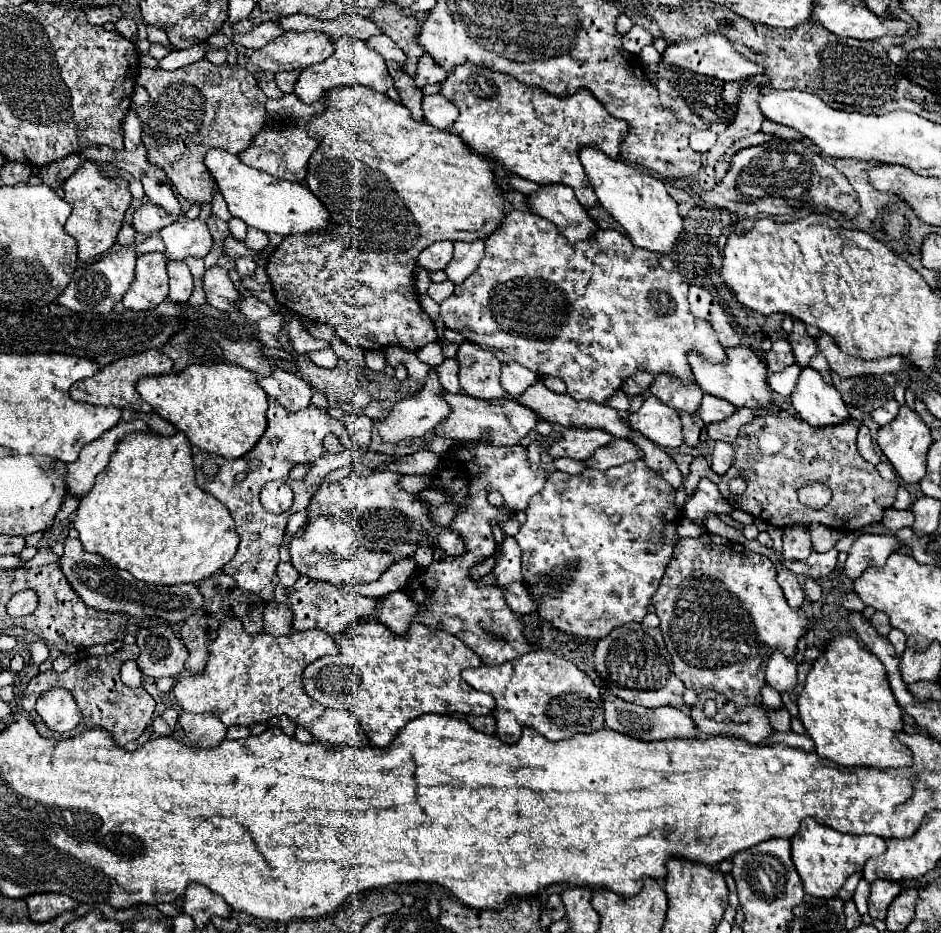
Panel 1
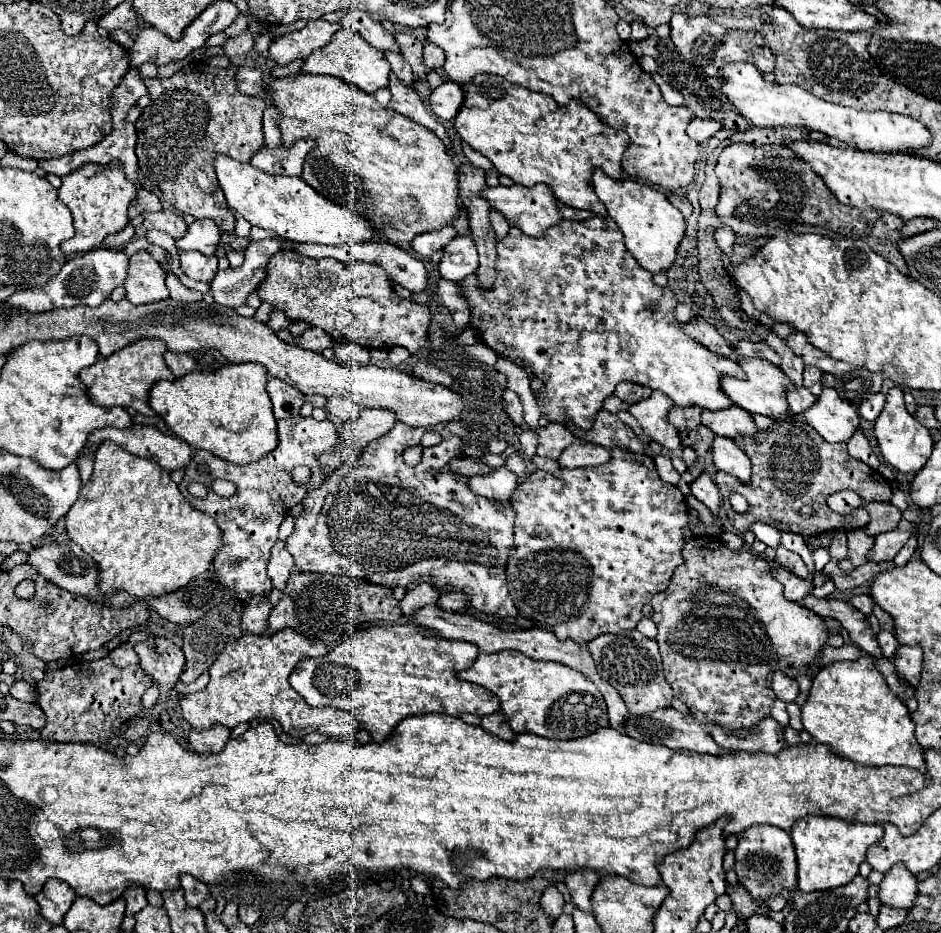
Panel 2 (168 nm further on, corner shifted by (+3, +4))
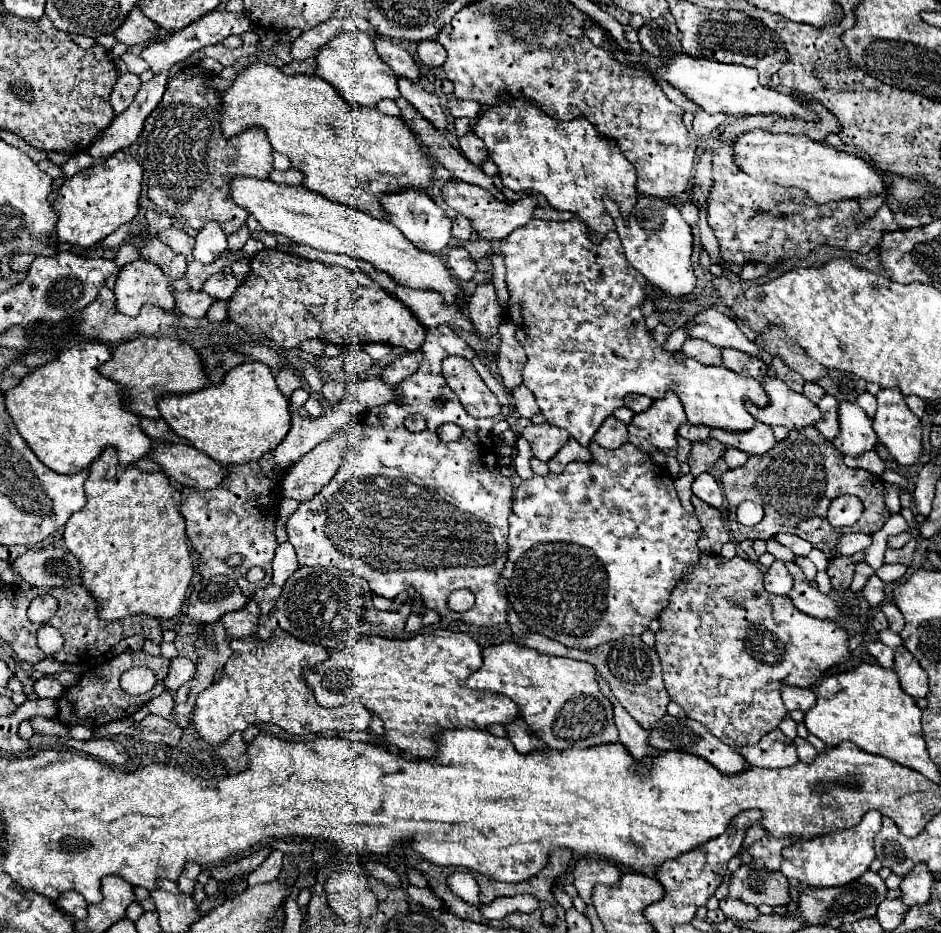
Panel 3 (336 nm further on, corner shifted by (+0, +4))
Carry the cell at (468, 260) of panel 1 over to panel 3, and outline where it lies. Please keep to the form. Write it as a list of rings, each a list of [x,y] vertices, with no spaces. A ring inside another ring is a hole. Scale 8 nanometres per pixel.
[[[452,246],[448,252],[448,268],[450,268],[452,276],[456,276],[462,282],[468,282],[468,280],[472,280],[474,272],[476,272],[476,262],[472,260],[472,256],[466,248]]]

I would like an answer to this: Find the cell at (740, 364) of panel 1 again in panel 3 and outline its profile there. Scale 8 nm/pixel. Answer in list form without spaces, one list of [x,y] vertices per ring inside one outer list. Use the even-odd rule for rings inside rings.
[[[766,376],[762,380],[762,388],[768,396],[766,406],[756,406],[746,400],[748,412],[758,420],[768,426],[780,424],[786,426],[788,430],[792,428],[804,428],[810,424],[816,424],[822,414],[814,402],[810,402],[804,394],[794,392],[788,388],[788,384],[776,376]]]

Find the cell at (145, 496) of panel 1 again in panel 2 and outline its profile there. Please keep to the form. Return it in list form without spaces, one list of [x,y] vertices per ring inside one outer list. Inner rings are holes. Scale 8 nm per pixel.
[[[111,440],[101,442],[101,446],[97,448],[91,480],[83,486],[79,500],[71,506],[65,520],[69,538],[97,562],[97,586],[103,594],[109,596],[113,592],[127,592],[135,598],[151,598],[175,592],[189,580],[203,574],[211,566],[219,546],[223,544],[215,520],[195,510],[183,498],[177,484],[171,482],[169,472],[163,472],[163,468],[159,468],[159,464],[155,464],[153,460],[129,454]]]

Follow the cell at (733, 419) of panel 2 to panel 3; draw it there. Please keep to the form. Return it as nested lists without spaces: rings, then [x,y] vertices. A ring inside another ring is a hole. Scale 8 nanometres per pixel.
[[[752,428],[746,432],[736,430],[710,430],[710,436],[720,440],[724,446],[734,446],[738,450],[744,450],[746,454],[762,454],[776,444],[776,438],[770,428]]]

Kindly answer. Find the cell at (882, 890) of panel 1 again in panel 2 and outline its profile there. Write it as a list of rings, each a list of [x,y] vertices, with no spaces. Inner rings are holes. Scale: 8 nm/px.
[[[895,864],[879,884],[881,904],[911,910],[911,904],[915,904],[917,896],[917,884],[917,878],[907,870],[907,866]]]

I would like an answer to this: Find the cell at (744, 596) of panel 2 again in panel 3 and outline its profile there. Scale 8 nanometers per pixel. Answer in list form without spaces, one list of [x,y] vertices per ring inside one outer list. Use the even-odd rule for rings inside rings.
[[[702,552],[698,564],[694,564],[694,566],[684,570],[684,578],[676,584],[676,588],[674,588],[674,592],[670,596],[670,602],[668,602],[666,610],[660,612],[658,620],[660,620],[660,630],[656,632],[656,652],[658,652],[660,662],[662,662],[664,684],[666,684],[666,690],[670,694],[670,698],[684,708],[684,712],[686,712],[686,716],[690,720],[696,720],[696,722],[704,724],[716,738],[720,738],[724,744],[728,744],[732,748],[738,748],[742,744],[756,744],[760,740],[760,736],[764,736],[766,732],[778,728],[782,716],[786,714],[786,708],[784,708],[782,698],[780,698],[780,686],[782,684],[802,686],[802,688],[818,686],[820,680],[822,680],[822,674],[828,668],[832,668],[834,664],[846,660],[848,654],[850,654],[850,650],[846,646],[848,634],[846,634],[844,628],[840,628],[838,622],[810,618],[804,612],[798,612],[798,608],[794,608],[794,604],[792,604],[792,600],[788,596],[776,596],[776,594],[766,592],[766,588],[764,588],[764,572],[754,562],[744,560],[740,556],[728,560],[728,558],[720,556],[720,554],[704,554]]]

